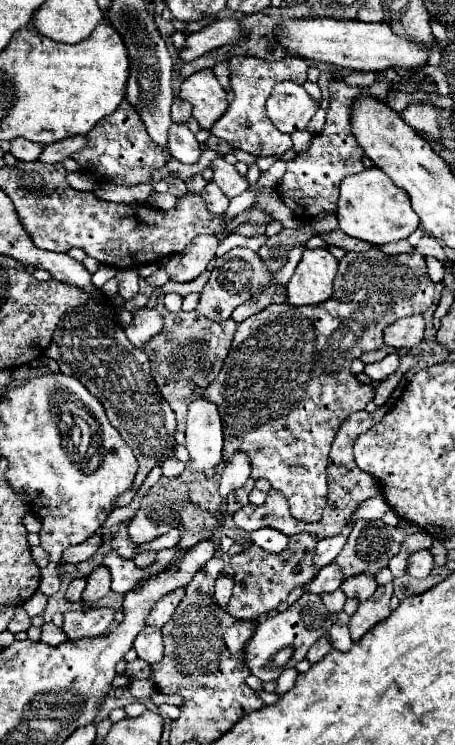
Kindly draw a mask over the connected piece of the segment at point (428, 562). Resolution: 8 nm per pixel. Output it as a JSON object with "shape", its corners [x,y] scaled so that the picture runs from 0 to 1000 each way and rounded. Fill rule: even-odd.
{"shape":[[[919,738],[897,746],[892,770],[910,773],[910,776],[936,776],[949,762],[954,762],[954,749],[949,749],[945,738]]]}

